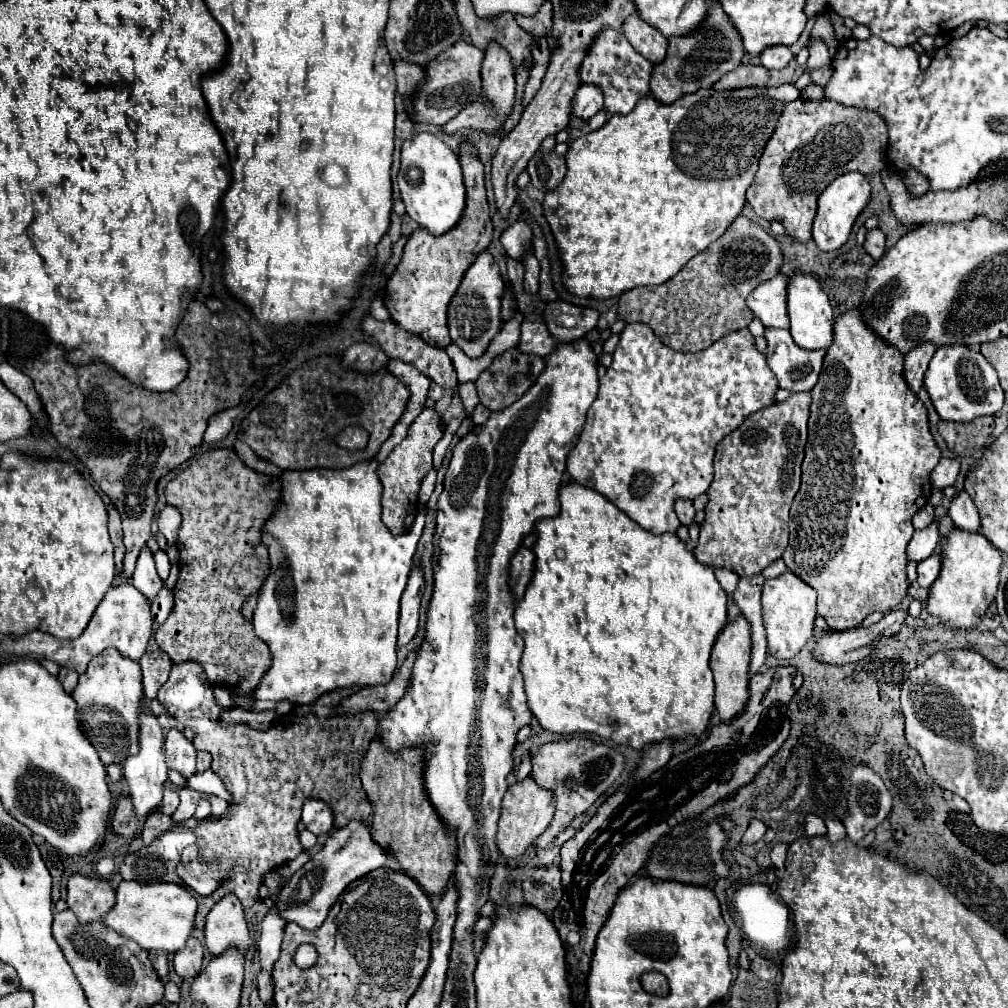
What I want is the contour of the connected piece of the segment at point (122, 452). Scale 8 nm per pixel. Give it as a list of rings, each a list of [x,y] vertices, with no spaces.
[[[192,301],[186,309],[182,323],[176,329],[176,339],[180,343],[182,353],[188,357],[190,369],[186,379],[172,391],[152,393],[140,385],[132,385],[128,379],[120,377],[114,369],[104,365],[104,361],[92,361],[86,367],[80,365],[72,369],[72,363],[68,363],[66,359],[66,349],[56,343],[52,343],[40,357],[32,361],[32,367],[24,371],[34,381],[34,389],[48,415],[50,433],[58,439],[60,445],[70,449],[88,467],[92,479],[110,497],[122,517],[126,547],[122,569],[124,577],[132,577],[138,553],[142,545],[150,539],[150,523],[156,515],[158,479],[196,455],[196,449],[202,445],[202,435],[206,431],[208,419],[214,413],[238,405],[244,389],[258,377],[258,373],[252,369],[252,343],[256,341],[256,335],[260,335],[260,325],[246,309],[242,309],[242,319],[220,319],[220,315],[208,311],[204,303],[196,307],[196,301]]]

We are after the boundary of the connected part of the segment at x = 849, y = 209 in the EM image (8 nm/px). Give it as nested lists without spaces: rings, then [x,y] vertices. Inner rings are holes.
[[[846,173],[840,175],[836,181],[832,181],[818,197],[818,213],[814,219],[814,229],[812,229],[812,239],[818,245],[820,251],[836,251],[840,249],[852,231],[852,225],[860,211],[868,205],[870,201],[870,183],[862,173]]]

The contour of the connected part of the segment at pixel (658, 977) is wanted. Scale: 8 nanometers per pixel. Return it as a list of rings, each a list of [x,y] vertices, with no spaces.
[[[648,971],[640,977],[642,979],[642,987],[646,993],[654,993],[654,995],[668,995],[668,979],[662,973],[656,971]]]

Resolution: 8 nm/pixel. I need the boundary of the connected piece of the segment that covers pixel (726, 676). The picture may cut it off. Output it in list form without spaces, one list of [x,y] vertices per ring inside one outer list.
[[[740,615],[738,621],[734,623],[728,621],[728,625],[722,629],[722,633],[718,635],[712,647],[712,655],[710,655],[710,669],[716,681],[714,703],[716,703],[718,719],[722,723],[736,719],[744,711],[744,705],[748,703],[748,681],[750,681],[748,665],[750,665],[750,623]]]

